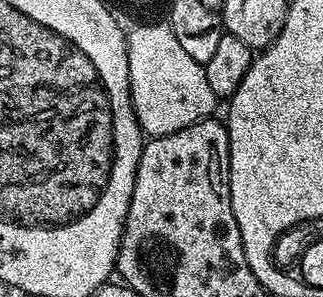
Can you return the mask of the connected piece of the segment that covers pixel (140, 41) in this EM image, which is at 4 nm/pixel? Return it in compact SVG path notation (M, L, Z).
M169 23L142 24L139 28L129 29L126 49L130 101L138 124L147 137L167 136L215 115L214 107L220 104L220 97L212 94L206 69L180 47Z

